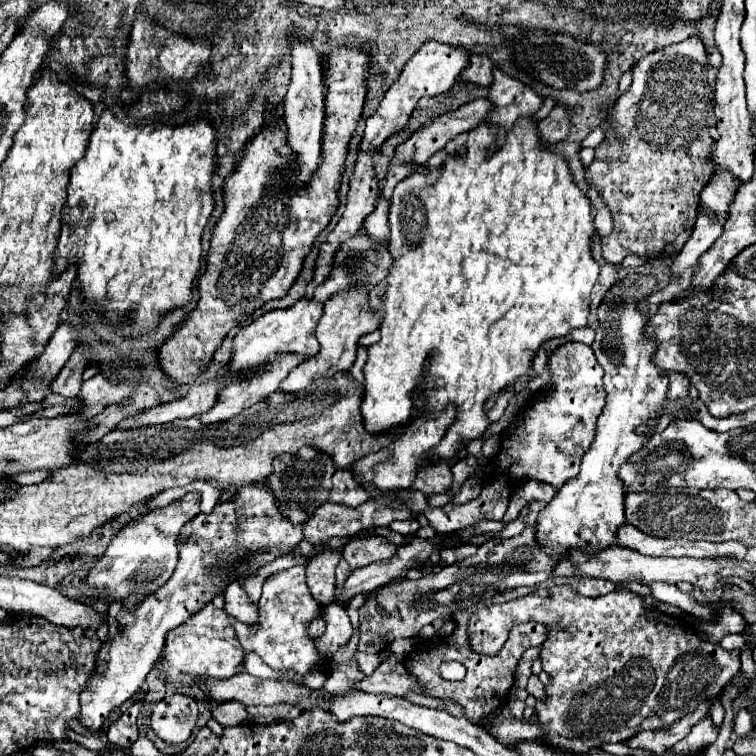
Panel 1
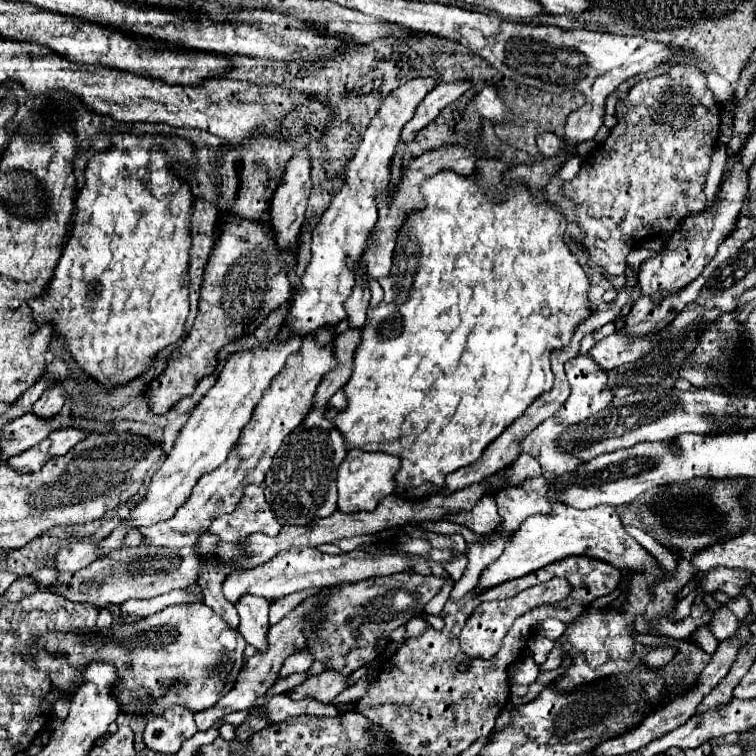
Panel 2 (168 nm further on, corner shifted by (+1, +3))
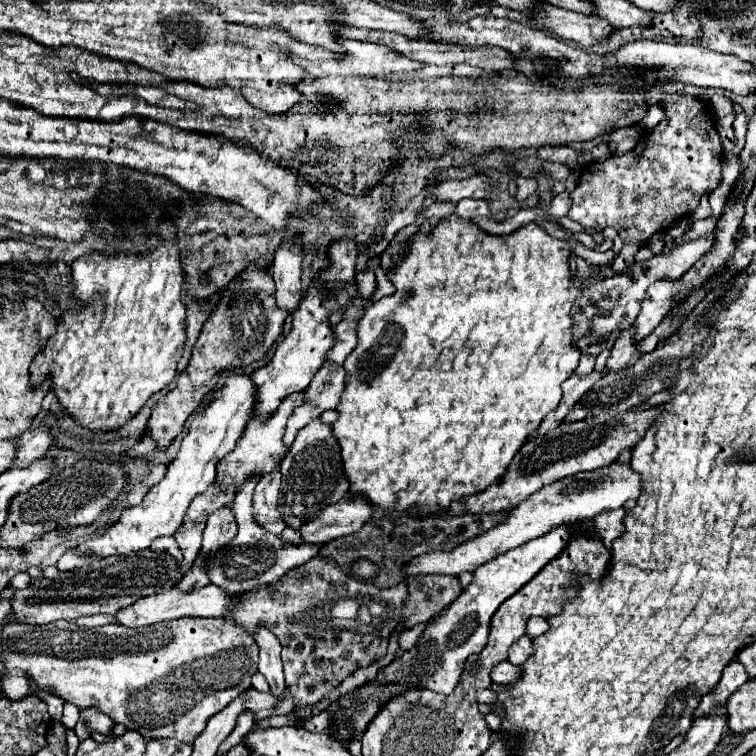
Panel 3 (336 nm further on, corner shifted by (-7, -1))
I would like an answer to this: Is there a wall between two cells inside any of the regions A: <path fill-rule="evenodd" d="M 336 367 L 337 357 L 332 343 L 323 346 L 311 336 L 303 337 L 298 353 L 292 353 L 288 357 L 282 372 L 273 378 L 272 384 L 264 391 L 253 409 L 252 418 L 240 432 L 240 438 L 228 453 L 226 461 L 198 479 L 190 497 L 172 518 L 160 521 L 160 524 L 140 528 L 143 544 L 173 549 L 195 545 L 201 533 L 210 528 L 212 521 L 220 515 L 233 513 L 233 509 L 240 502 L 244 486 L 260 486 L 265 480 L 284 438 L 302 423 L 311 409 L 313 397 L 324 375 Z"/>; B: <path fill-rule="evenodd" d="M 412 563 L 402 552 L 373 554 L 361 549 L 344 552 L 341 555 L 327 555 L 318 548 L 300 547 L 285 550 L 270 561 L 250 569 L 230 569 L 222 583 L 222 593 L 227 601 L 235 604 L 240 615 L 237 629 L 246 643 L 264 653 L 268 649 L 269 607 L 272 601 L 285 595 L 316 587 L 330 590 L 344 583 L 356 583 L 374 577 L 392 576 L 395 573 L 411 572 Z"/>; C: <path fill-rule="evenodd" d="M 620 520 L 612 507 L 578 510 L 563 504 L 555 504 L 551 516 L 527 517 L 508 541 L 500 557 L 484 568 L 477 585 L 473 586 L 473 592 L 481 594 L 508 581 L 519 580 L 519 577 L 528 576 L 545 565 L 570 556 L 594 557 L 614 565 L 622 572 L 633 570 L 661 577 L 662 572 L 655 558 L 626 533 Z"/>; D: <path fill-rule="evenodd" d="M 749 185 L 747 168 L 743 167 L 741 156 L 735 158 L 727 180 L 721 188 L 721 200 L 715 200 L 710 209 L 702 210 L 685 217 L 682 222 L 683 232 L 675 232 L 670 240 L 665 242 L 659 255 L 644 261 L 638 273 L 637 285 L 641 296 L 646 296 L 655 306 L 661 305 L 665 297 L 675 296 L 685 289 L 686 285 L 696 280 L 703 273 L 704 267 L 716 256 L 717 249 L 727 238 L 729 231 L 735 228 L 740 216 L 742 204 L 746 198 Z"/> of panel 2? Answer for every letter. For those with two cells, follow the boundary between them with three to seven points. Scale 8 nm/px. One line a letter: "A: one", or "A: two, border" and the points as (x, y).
A: one
B: two, border (270, 602), (261, 596), (247, 593), (234, 603)
C: one
D: one

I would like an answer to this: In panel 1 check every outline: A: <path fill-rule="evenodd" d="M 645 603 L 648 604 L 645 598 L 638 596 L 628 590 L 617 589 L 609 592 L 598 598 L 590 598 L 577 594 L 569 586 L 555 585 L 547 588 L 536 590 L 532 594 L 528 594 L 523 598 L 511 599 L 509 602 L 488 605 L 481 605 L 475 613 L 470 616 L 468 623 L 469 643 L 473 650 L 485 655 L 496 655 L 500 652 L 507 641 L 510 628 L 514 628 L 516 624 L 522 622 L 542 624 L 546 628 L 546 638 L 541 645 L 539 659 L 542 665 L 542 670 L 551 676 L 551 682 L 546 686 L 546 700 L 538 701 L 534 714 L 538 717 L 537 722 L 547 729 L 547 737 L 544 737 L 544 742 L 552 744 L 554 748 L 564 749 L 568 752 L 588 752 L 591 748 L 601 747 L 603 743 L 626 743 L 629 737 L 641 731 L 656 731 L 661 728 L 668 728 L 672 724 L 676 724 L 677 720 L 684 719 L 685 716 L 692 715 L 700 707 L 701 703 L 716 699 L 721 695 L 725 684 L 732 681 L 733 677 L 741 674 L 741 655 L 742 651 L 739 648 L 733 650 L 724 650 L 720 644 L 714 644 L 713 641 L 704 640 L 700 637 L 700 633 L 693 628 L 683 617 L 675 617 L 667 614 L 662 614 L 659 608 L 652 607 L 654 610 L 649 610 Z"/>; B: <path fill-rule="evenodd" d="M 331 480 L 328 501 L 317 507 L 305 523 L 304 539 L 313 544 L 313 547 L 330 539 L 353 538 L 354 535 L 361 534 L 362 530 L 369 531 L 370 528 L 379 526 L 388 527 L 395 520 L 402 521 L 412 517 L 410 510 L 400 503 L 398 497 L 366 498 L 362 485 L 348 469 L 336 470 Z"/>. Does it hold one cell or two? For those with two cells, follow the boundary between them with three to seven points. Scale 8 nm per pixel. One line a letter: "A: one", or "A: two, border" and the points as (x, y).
A: one
B: two, border (365, 497), (356, 507), (348, 507), (338, 502), (327, 501)

